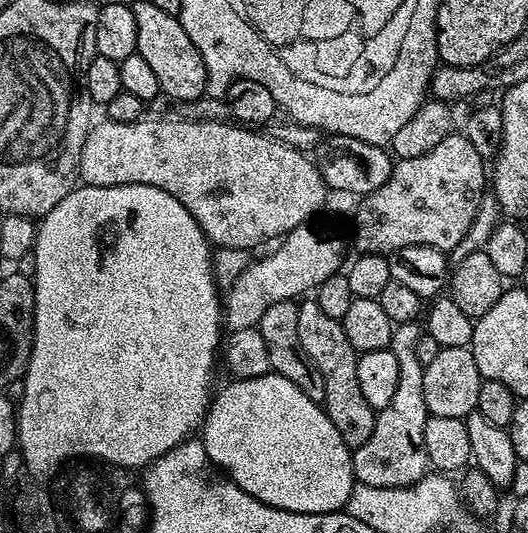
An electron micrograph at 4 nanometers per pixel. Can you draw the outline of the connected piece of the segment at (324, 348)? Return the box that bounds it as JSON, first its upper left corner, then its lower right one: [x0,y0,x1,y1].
[297,298,376,448]

